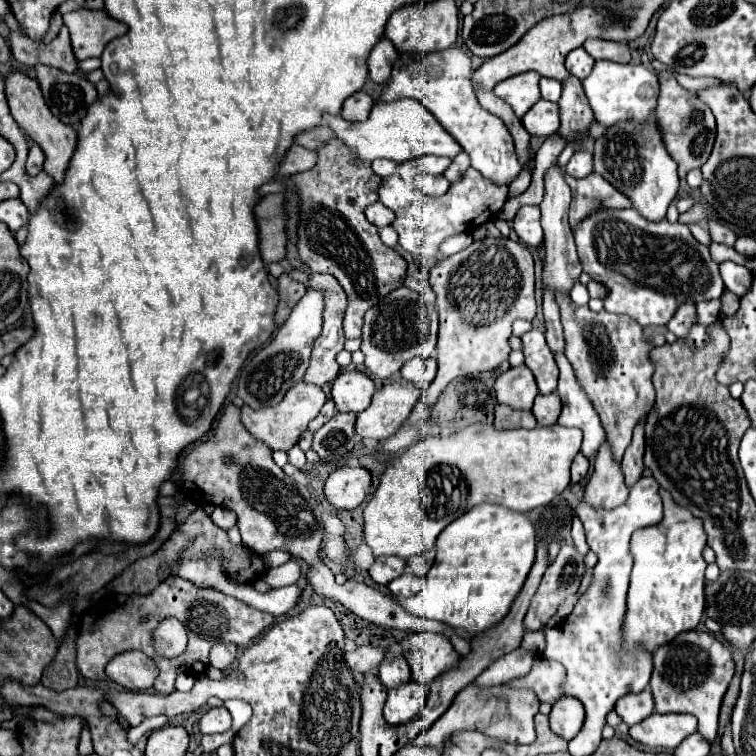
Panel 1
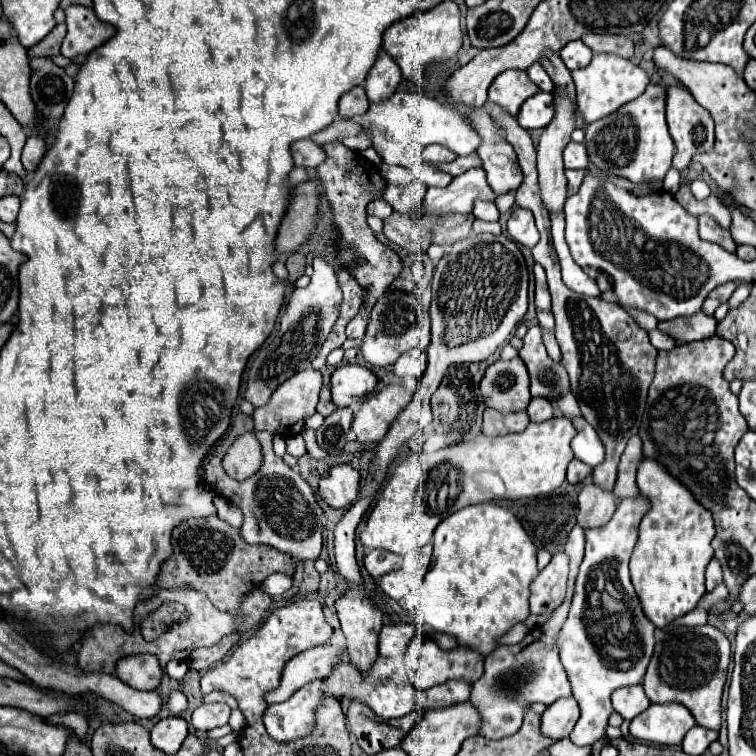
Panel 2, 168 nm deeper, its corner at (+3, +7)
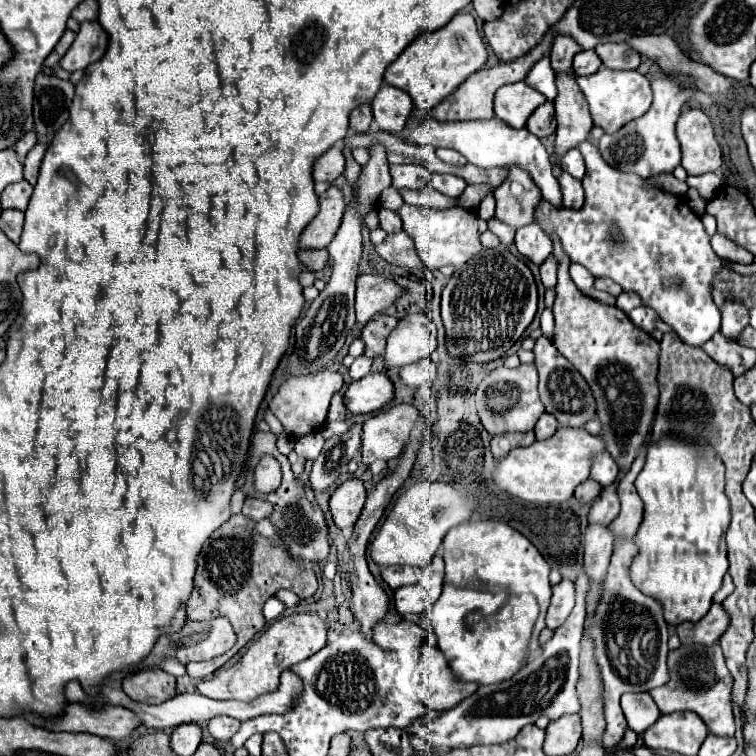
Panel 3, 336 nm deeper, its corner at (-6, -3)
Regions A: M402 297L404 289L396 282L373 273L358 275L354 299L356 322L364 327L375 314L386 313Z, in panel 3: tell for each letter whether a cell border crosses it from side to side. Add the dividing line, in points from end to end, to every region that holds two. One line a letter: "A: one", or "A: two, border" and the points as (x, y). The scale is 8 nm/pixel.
A: one

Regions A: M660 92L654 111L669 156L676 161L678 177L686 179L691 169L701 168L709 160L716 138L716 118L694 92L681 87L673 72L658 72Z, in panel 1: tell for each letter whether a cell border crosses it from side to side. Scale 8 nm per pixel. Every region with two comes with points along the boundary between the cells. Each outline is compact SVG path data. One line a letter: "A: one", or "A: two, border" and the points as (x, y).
A: one

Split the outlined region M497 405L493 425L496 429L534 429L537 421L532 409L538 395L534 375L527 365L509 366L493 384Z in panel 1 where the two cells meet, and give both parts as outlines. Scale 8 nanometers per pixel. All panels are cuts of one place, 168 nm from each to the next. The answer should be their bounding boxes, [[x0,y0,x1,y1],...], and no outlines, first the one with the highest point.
[[493,364,538,411],[493,404,538,429]]

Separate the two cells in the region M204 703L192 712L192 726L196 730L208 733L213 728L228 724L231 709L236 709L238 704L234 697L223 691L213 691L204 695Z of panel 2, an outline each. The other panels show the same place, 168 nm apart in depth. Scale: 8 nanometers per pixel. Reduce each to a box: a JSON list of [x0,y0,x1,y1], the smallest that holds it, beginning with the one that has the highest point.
[[203,691,238,709],[192,703,231,733]]

